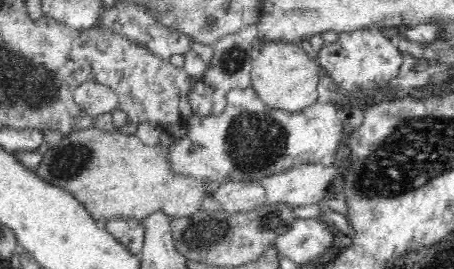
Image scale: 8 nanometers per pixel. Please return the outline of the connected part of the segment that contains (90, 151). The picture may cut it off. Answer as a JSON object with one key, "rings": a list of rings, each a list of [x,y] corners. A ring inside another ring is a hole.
{"rings":[[[98,129],[71,131],[42,156],[36,170],[43,180],[67,189],[99,223],[107,222],[115,216],[141,221],[154,212],[174,218],[190,217],[201,210],[201,202],[212,198],[219,183],[207,181],[207,178],[191,177],[190,173],[178,172],[170,160],[170,149],[161,146],[149,146],[142,143],[136,135],[124,135],[121,132],[108,133]]]}

